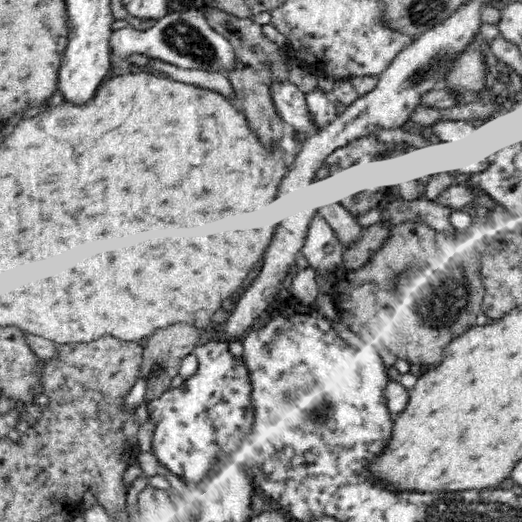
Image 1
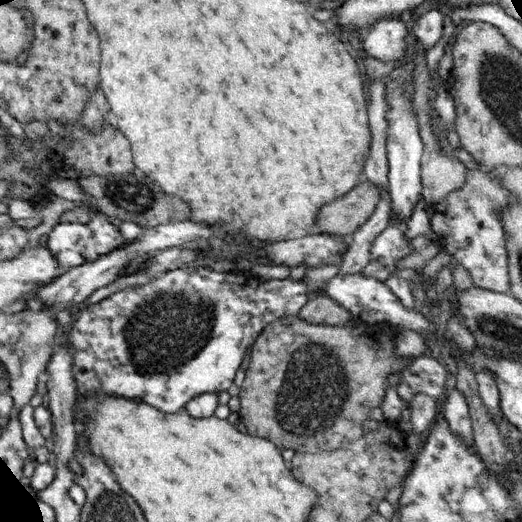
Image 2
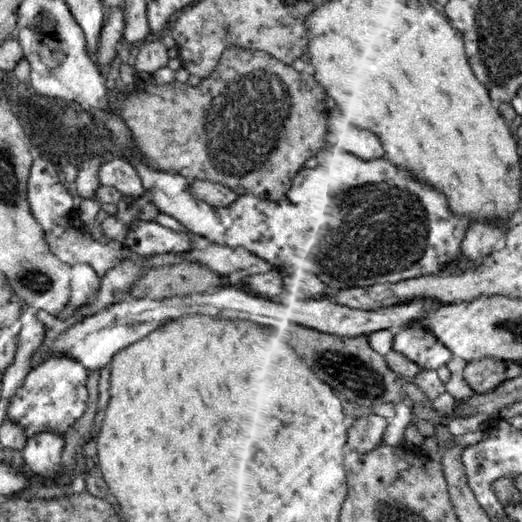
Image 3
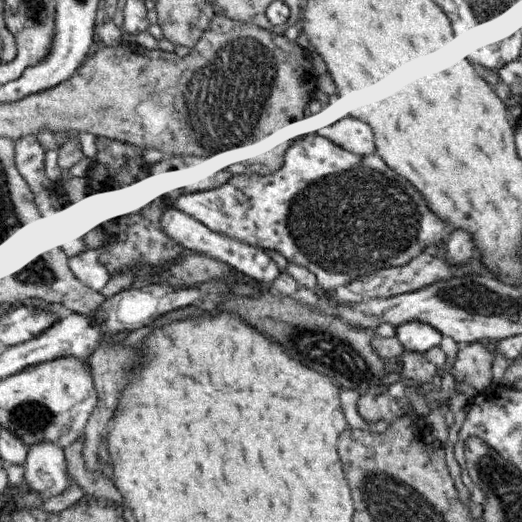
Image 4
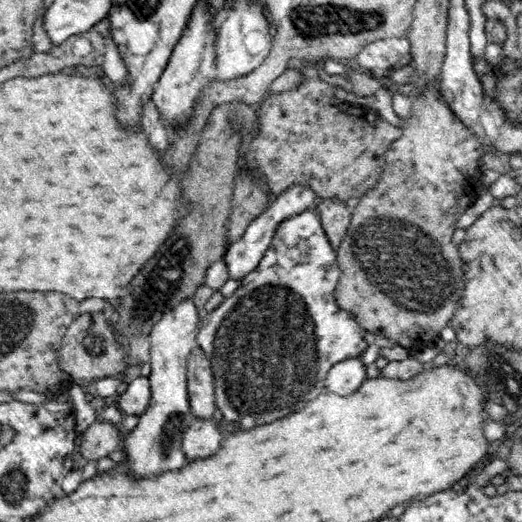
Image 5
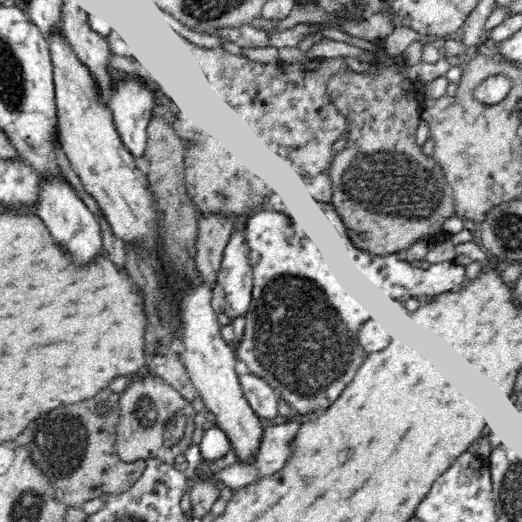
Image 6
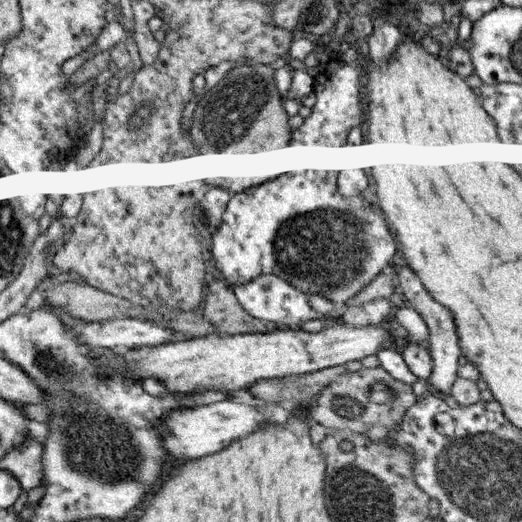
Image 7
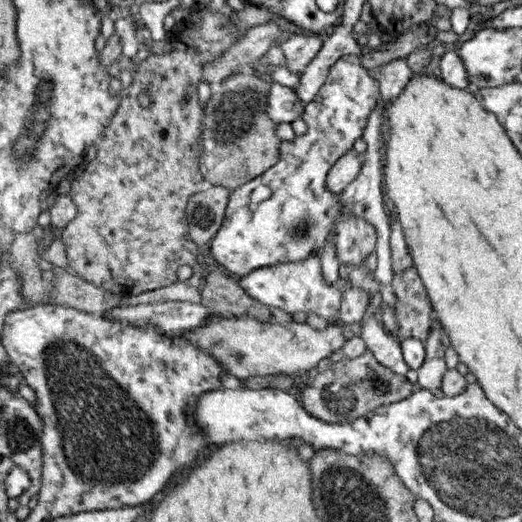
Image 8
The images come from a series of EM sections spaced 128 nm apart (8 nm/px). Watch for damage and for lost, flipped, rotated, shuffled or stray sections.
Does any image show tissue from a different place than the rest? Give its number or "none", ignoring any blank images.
none

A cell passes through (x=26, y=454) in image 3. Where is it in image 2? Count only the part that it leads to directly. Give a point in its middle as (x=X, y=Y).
(x=386, y=39)

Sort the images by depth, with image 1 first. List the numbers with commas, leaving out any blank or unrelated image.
1, 2, 3, 4, 5, 6, 7, 8

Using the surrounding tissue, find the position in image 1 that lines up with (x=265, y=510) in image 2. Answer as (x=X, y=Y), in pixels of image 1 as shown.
(x=521, y=369)

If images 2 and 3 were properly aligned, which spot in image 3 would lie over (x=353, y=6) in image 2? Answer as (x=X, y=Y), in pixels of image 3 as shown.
(x=75, y=476)

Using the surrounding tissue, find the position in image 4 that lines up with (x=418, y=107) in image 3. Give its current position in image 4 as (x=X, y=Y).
(x=412, y=96)

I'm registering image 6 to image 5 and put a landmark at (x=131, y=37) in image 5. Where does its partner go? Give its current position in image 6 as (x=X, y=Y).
(x=25, y=143)

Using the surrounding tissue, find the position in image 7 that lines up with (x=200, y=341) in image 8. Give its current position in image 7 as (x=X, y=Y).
(x=209, y=360)

